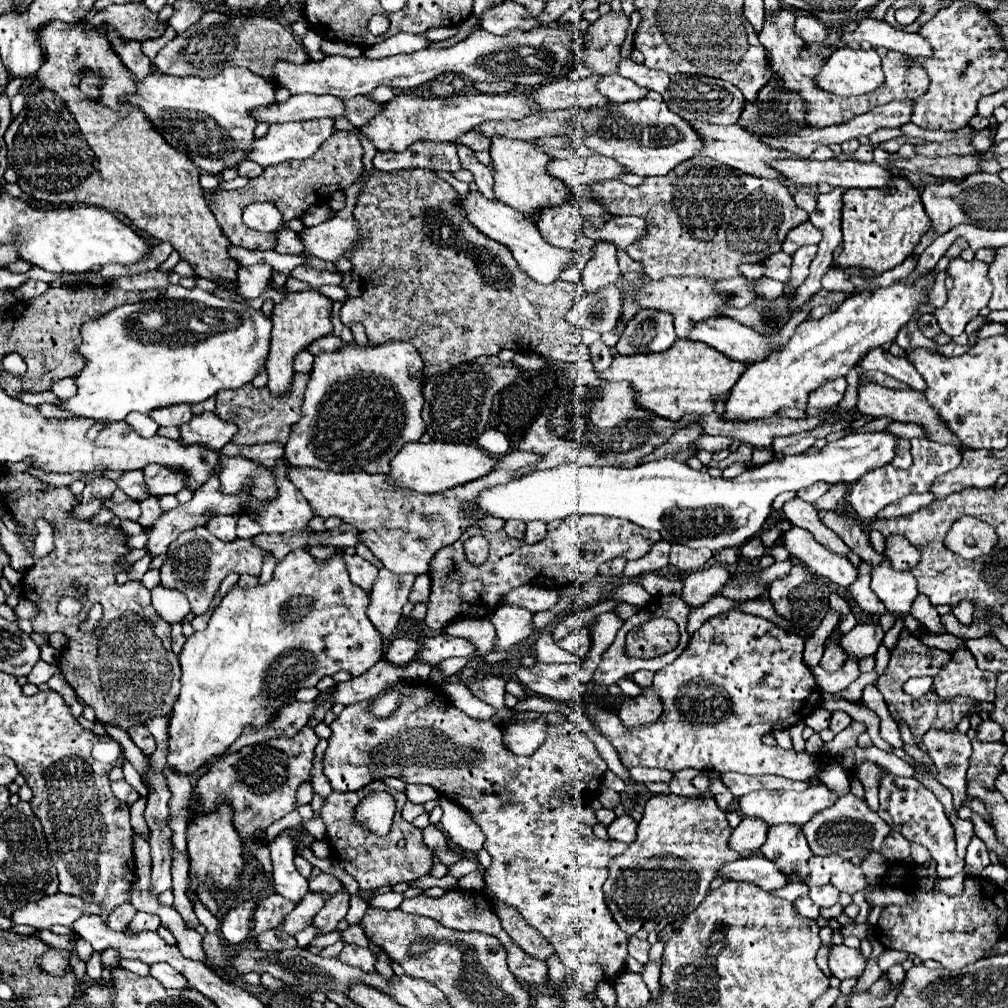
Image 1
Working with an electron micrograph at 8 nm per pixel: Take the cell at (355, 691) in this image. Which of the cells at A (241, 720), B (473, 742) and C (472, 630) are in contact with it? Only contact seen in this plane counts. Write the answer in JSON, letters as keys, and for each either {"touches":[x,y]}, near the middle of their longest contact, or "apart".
{"A":{"touches":[370,668]},"B":{"touches":[408,681]},"C":"apart"}

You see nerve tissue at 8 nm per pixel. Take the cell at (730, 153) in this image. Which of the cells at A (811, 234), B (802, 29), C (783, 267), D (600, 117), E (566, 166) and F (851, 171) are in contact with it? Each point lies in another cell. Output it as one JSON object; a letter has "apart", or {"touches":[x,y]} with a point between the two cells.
{"A":"apart","B":"apart","C":"apart","D":{"touches":[698,134]},"E":"apart","F":{"touches":[780,173]}}

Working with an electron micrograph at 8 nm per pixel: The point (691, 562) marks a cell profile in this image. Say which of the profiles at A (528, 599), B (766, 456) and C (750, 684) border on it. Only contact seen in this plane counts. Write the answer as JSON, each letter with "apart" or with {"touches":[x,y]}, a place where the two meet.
{"A":"apart","B":"apart","C":"apart"}

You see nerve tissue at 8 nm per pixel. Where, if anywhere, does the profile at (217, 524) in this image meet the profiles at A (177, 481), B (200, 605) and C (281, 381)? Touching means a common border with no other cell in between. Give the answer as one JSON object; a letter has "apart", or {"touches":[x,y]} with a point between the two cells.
{"A":"apart","B":{"touches":[217,537]},"C":"apart"}

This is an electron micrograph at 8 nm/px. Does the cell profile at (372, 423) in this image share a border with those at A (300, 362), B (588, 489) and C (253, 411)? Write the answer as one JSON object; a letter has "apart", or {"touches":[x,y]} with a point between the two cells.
{"A":{"touches":[312,364]},"B":"apart","C":{"touches":[301,409]}}

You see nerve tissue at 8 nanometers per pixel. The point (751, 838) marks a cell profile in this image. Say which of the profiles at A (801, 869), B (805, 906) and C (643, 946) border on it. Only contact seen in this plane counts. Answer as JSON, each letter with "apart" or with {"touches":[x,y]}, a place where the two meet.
{"A":{"touches":[765,839]},"B":"apart","C":"apart"}

